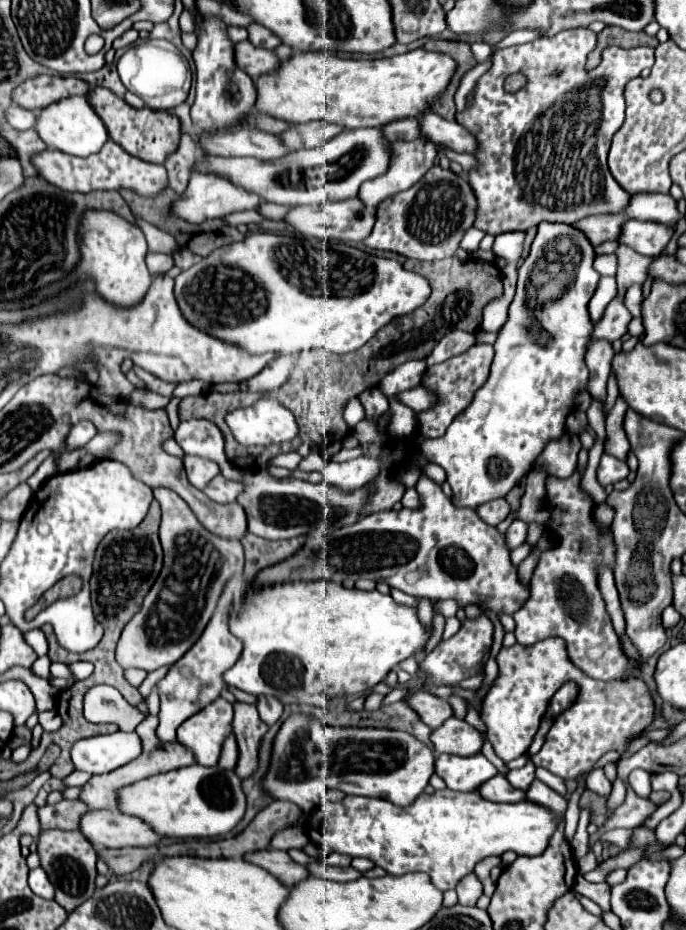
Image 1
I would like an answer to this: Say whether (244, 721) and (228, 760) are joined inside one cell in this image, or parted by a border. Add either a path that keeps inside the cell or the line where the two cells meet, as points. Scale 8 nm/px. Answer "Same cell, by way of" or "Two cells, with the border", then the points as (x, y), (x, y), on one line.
Two cells, with the border (232, 732), (235, 734), (239, 748), (239, 758), (237, 761), (237, 766), (234, 768), (234, 770)

